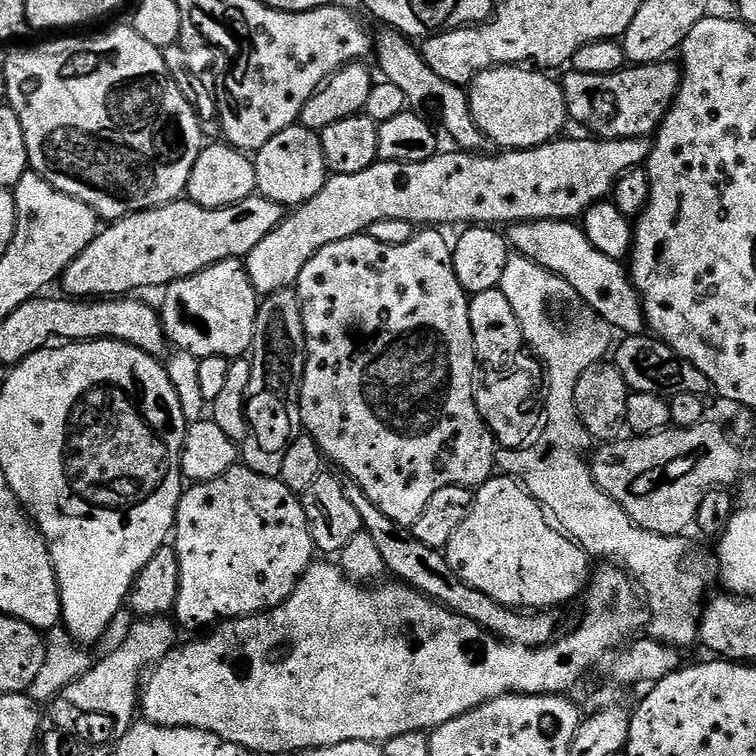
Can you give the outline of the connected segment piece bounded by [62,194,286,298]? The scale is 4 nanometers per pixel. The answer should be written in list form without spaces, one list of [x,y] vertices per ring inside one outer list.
[[[259,194],[225,208],[203,208],[181,198],[173,204],[135,212],[101,227],[90,246],[70,262],[62,285],[72,298],[124,298],[135,293],[135,288],[160,290],[223,260],[246,258],[285,215],[285,205]]]

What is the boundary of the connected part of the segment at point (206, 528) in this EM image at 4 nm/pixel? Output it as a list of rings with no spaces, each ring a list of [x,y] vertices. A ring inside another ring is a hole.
[[[243,466],[232,468],[226,474],[222,474],[213,480],[201,480],[185,487],[180,497],[180,505],[176,508],[174,547],[178,554],[178,570],[180,571],[174,620],[181,629],[204,627],[207,629],[209,626],[215,626],[225,620],[239,620],[241,616],[252,616],[256,612],[267,612],[269,608],[276,608],[290,598],[290,594],[296,589],[300,579],[303,578],[305,570],[314,562],[315,556],[312,555],[317,555],[318,552],[316,543],[313,542],[308,529],[304,507],[300,505],[300,496],[291,492],[277,477],[263,476]]]

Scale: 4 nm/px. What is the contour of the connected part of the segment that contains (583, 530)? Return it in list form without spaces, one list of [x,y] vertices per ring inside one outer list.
[[[509,255],[499,290],[506,302],[514,306],[516,326],[522,330],[525,345],[533,348],[536,360],[546,369],[546,390],[548,386],[546,415],[538,435],[519,450],[501,451],[499,471],[520,481],[564,535],[571,536],[589,557],[601,556],[604,559],[601,561],[619,566],[640,583],[639,591],[646,601],[650,620],[652,616],[647,632],[651,639],[660,640],[671,648],[687,650],[698,640],[700,595],[708,584],[699,558],[692,556],[692,548],[683,535],[659,536],[634,523],[626,510],[600,489],[586,459],[590,437],[575,406],[574,392],[582,372],[609,355],[614,344],[613,333],[607,324],[596,318],[584,320],[573,328],[563,328],[552,317],[548,304],[569,295],[568,283],[525,256]]]

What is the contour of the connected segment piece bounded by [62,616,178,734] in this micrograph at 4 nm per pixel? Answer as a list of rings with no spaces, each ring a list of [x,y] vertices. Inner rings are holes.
[[[154,616],[140,618],[128,632],[128,637],[113,650],[109,656],[95,661],[82,678],[70,682],[62,694],[62,701],[68,712],[76,716],[81,712],[84,716],[105,716],[104,724],[113,734],[125,732],[138,716],[138,693],[142,688],[142,672],[159,664],[166,653],[177,647],[176,632],[178,628],[171,619]]]

